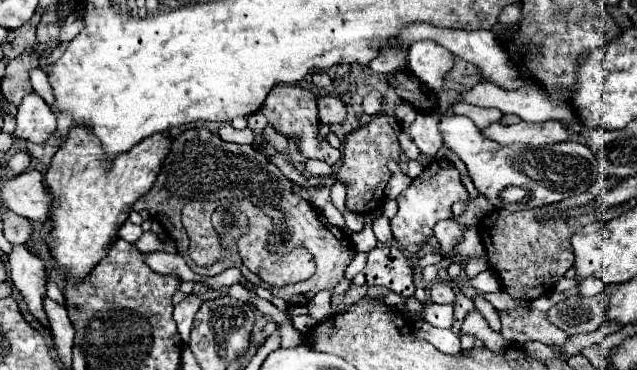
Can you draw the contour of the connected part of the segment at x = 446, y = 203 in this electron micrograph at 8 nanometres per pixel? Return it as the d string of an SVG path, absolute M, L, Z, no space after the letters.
M438 159L424 168L424 172L402 192L398 198L398 214L392 218L394 238L412 254L418 254L426 238L432 236L432 228L438 220L452 218L452 204L458 200L468 200L468 192L460 182L460 174L454 165L446 159Z

